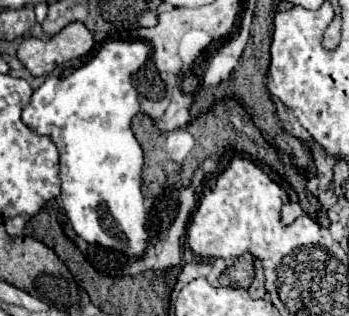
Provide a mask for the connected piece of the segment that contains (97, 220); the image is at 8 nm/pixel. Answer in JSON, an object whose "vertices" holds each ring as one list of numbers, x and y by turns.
{"vertices":[[106,42,88,64,74,70,68,78,48,78,32,94,30,104,22,112,24,124,30,130,48,136,60,152,60,198,74,232,90,244,120,250,130,262,138,262,146,254,150,242,150,234,146,230,148,208,140,192,142,148,130,130,132,118,140,112,132,74,146,62,146,58,148,46,144,42]]}

